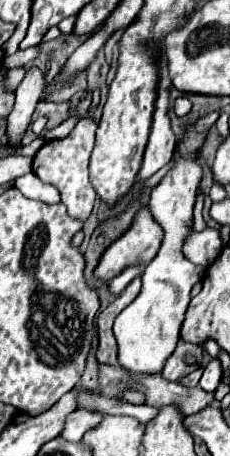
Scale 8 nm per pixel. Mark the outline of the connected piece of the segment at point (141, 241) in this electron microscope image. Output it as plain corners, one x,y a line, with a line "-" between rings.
140,209
134,225
104,251
94,277
100,281
110,281
128,265
134,265
138,261
152,261
160,249
162,239
164,229
160,229
148,209

